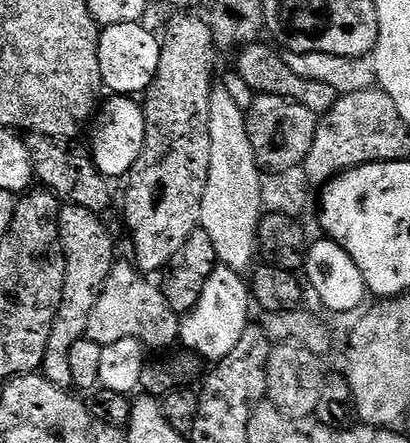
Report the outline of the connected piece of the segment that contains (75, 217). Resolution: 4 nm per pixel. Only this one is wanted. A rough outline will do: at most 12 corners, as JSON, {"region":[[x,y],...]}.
{"region":[[61,212],[67,282],[42,375],[74,385],[69,354],[117,263],[100,213]]}

